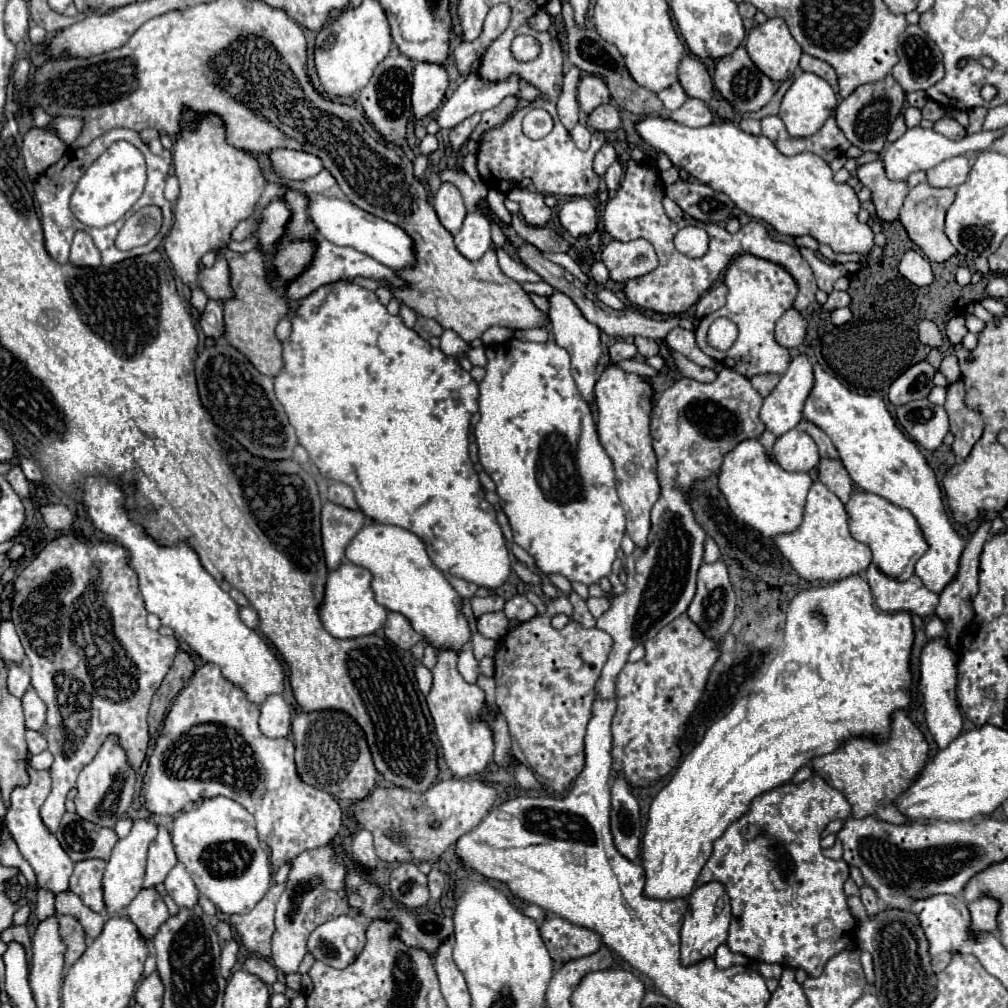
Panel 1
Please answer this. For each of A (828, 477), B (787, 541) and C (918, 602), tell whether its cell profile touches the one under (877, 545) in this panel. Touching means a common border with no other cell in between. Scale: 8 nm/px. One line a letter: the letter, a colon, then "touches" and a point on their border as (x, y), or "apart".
A: touches (849, 496)
B: touches (854, 537)
C: touches (889, 575)

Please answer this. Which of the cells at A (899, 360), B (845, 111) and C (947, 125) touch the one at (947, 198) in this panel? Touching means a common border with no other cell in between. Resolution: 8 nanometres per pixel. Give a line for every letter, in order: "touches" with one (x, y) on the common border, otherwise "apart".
A: touches (904, 228)
B: apart
C: apart

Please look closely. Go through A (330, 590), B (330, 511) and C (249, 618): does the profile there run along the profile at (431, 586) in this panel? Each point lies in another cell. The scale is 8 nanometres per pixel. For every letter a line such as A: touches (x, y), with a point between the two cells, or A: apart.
A: touches (370, 583)
B: touches (352, 539)
C: apart

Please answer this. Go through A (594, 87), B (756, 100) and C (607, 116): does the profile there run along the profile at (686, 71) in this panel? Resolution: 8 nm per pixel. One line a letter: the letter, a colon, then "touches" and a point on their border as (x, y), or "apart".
A: apart
B: touches (712, 83)
C: apart

